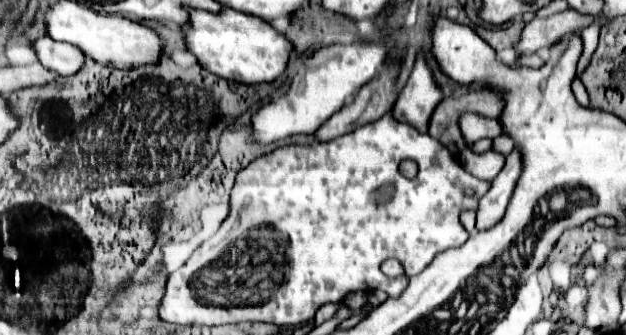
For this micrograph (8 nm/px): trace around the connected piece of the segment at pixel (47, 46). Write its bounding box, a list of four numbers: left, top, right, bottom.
[31,36,85,76]

